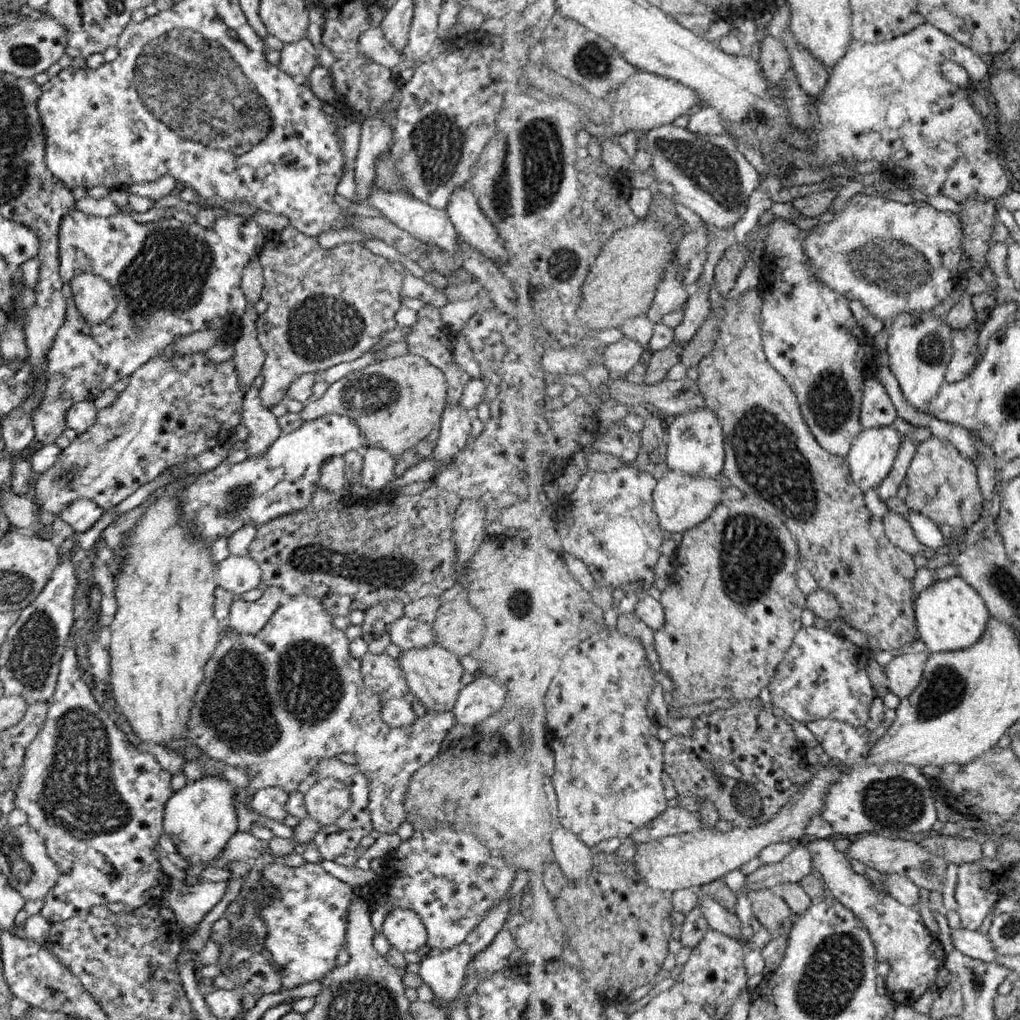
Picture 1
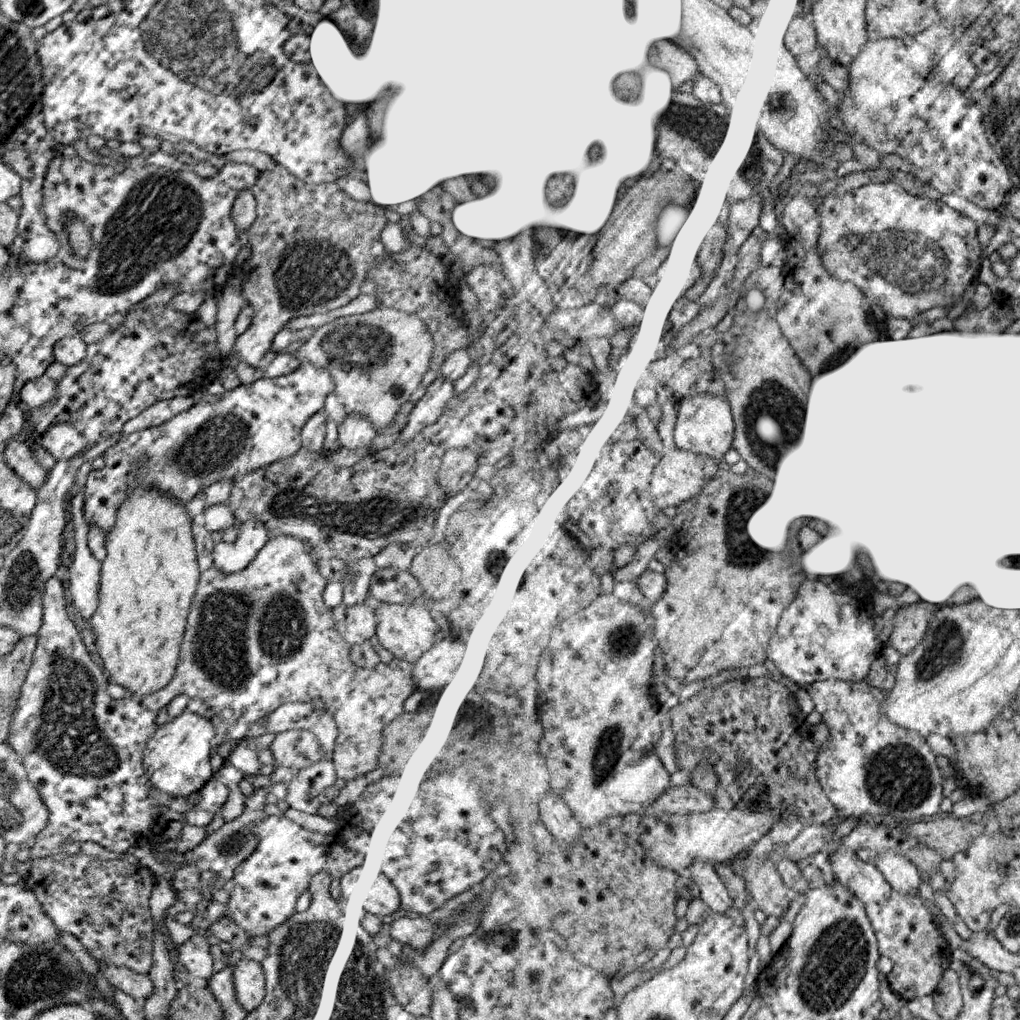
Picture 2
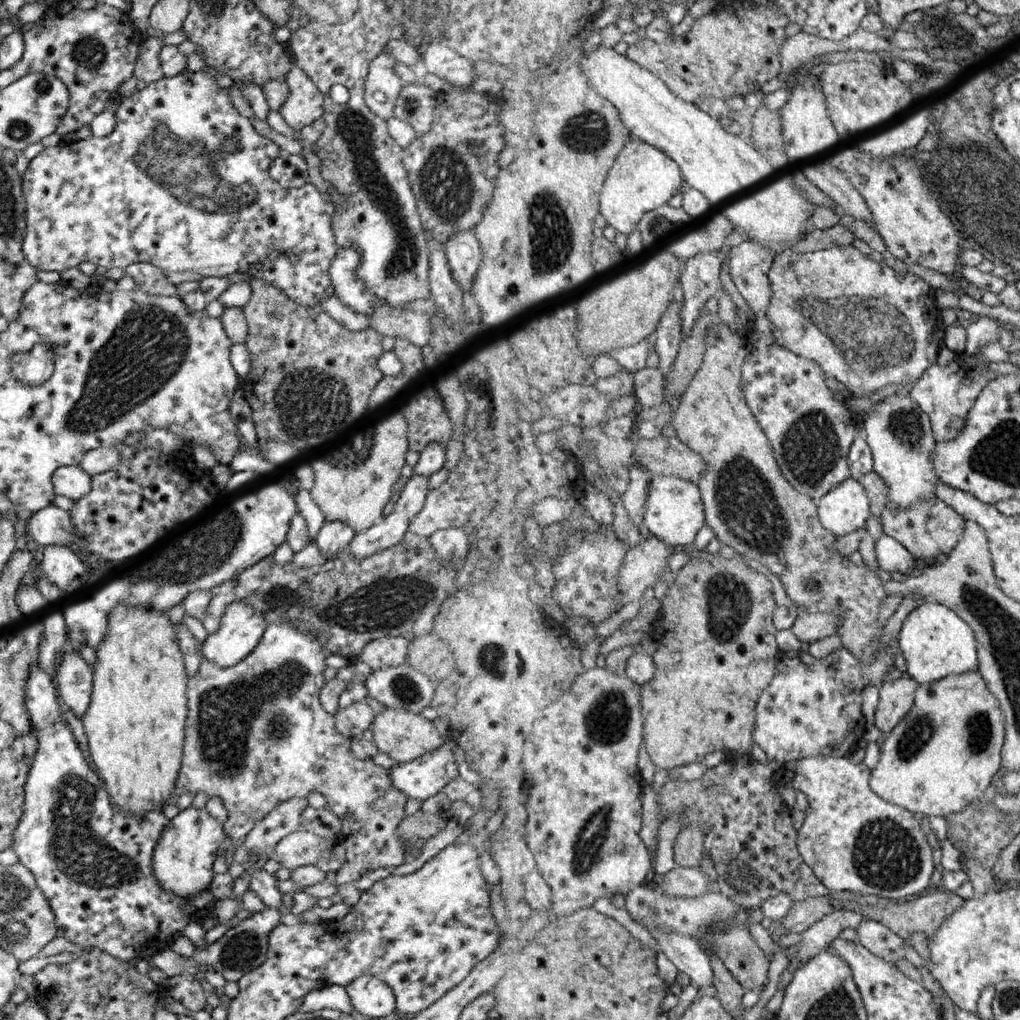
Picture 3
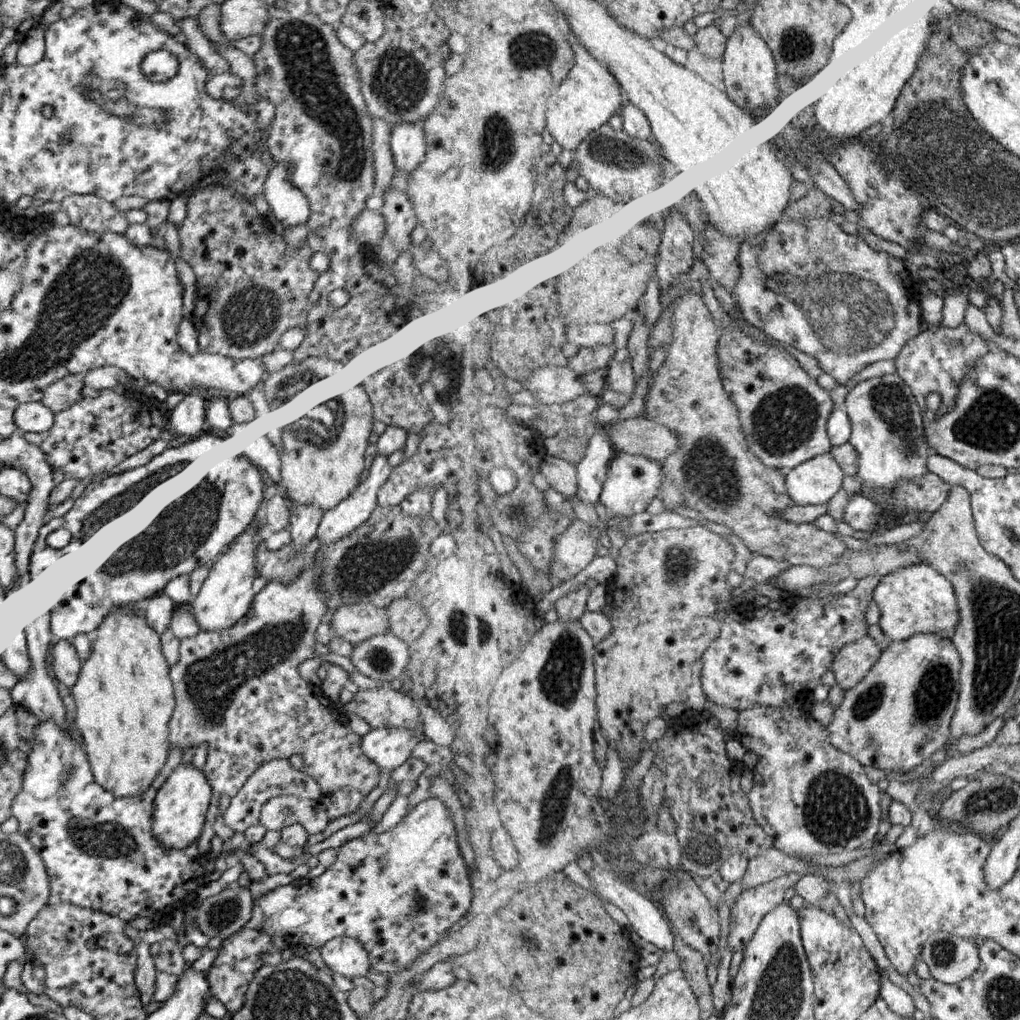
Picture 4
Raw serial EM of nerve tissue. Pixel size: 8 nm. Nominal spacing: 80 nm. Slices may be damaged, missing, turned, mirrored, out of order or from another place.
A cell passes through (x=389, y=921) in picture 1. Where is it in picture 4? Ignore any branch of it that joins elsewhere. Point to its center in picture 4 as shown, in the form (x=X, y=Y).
(x=344, y=957)

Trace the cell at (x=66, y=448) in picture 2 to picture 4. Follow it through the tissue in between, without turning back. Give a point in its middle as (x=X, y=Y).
(x=9, y=483)

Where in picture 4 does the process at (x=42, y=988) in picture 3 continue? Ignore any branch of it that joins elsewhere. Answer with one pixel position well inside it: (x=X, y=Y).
(x=89, y=963)

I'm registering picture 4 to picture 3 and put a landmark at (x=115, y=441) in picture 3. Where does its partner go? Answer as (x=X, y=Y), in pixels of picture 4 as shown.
(x=72, y=376)

